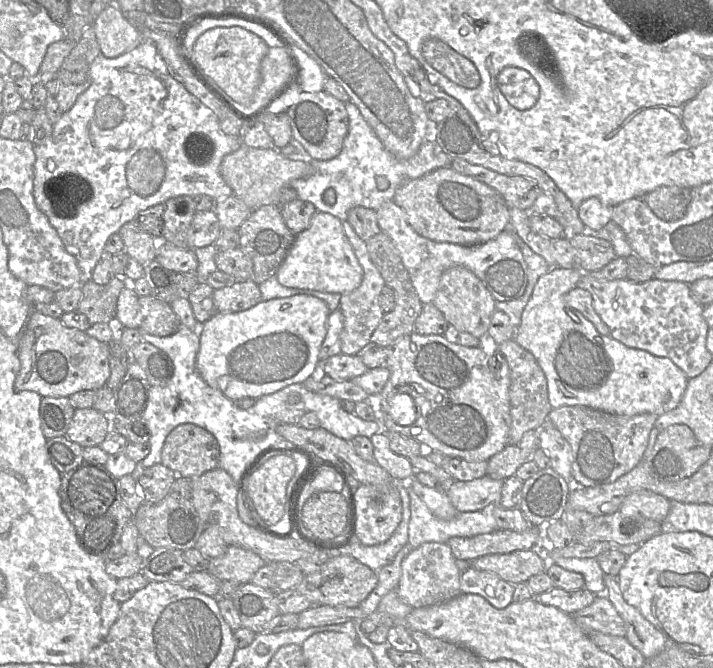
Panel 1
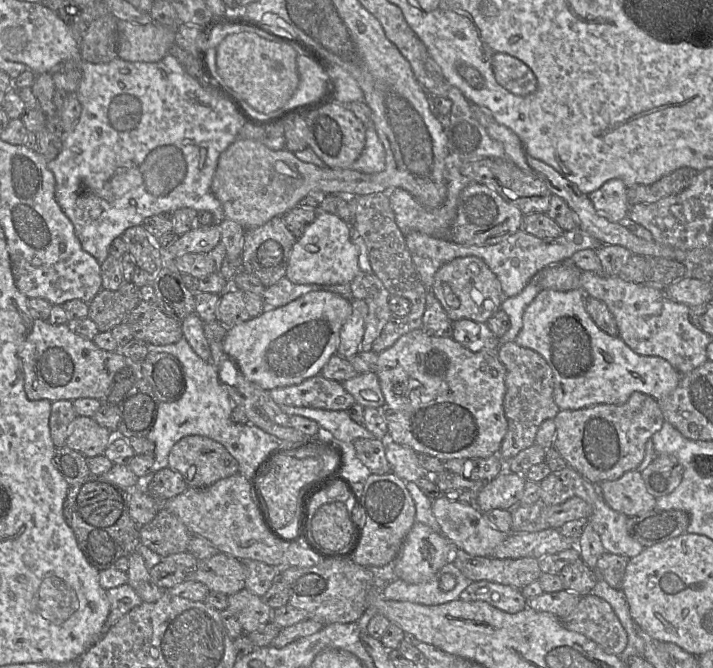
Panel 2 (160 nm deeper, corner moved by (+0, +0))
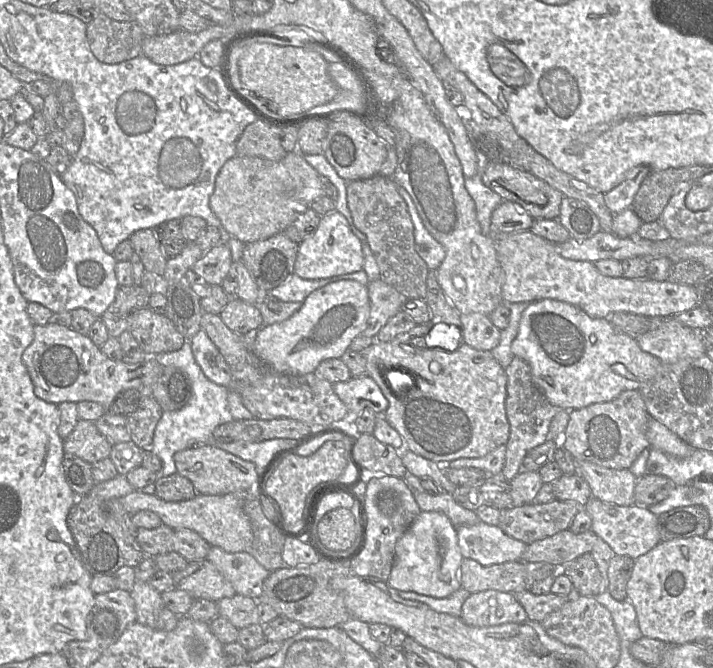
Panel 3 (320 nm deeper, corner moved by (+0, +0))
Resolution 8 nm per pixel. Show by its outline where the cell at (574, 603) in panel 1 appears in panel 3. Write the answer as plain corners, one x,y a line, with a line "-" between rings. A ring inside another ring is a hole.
529,589
513,592
513,594
526,611
528,620
539,623
562,608
571,598
552,593
535,595

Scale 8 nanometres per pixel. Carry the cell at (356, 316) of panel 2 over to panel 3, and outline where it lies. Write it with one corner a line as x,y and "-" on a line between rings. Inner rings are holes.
378,279
367,285
370,315
362,335
374,338
390,318
402,311
405,298
395,288

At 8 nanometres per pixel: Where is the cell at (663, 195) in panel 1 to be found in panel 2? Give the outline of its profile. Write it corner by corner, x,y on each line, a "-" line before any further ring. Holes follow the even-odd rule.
682,167
650,185
634,185
627,188
627,198
630,206
640,203
654,203
660,199
678,194
686,189
697,177
696,169

